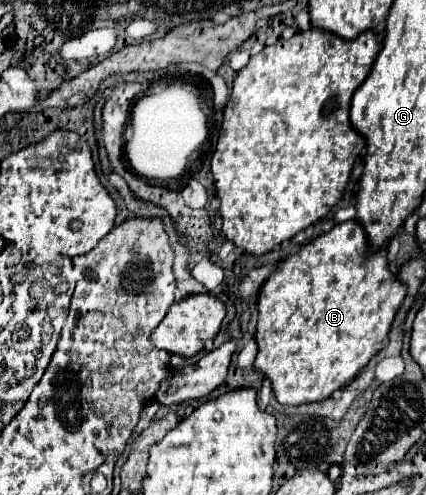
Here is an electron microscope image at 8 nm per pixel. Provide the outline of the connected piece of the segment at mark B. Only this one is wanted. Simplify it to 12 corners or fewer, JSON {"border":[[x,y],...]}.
{"border":[[333,226],[269,274],[257,358],[321,402],[387,344],[405,284]]}

